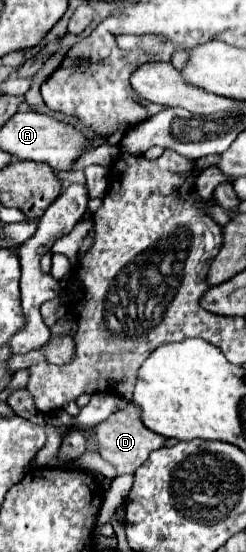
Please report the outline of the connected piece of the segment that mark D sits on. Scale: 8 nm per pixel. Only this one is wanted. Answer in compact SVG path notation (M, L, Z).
M128 405L126 409L120 409L112 413L106 421L102 421L98 427L94 427L96 441L98 441L98 453L102 459L106 459L110 465L114 465L118 475L124 473L136 473L136 469L148 459L150 451L160 449L166 445L166 439L148 431L140 421L140 409L136 405Z

